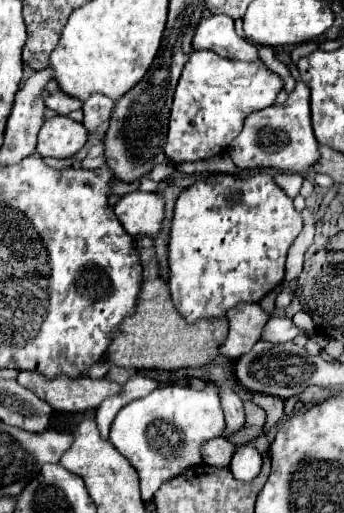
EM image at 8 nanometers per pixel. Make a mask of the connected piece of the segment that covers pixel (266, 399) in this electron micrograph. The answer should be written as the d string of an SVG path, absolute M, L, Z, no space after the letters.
M254 394L254 404L266 410L268 419L264 425L264 433L267 433L274 424L278 424L284 418L284 400L274 398L274 396L264 396L264 394Z

